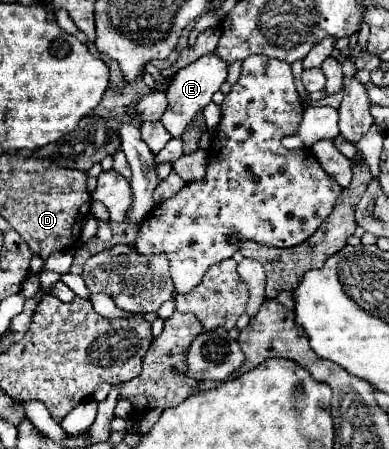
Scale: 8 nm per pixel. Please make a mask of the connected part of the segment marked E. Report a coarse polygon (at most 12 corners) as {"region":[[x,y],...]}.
{"region":[[210,53],[168,83],[160,119],[180,137],[226,81],[226,63]]}

